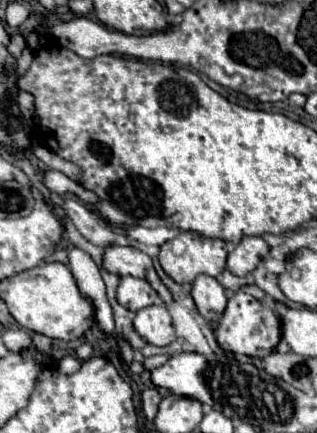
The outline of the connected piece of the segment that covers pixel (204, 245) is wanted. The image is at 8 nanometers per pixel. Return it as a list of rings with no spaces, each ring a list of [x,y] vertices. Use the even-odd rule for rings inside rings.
[[[181,232],[179,234],[179,240],[185,244],[185,252],[183,254],[175,254],[173,248],[171,248],[171,242],[165,242],[161,246],[161,252],[159,252],[159,264],[161,268],[165,270],[165,274],[177,282],[177,284],[191,284],[197,276],[205,274],[205,276],[213,276],[213,278],[219,278],[225,270],[225,264],[227,264],[227,244],[223,240],[211,240],[211,238],[203,238],[199,234],[193,234],[193,232]]]

